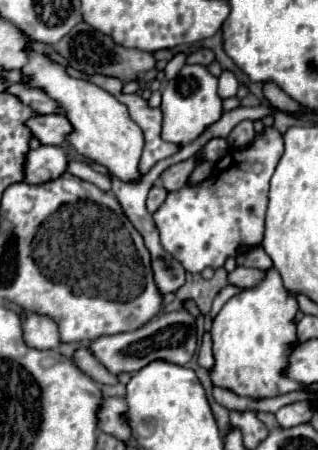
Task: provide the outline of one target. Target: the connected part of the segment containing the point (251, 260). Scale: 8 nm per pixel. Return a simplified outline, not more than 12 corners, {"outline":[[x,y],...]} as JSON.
{"outline":[[240,248],[240,266],[268,270],[270,256],[258,248]]}

